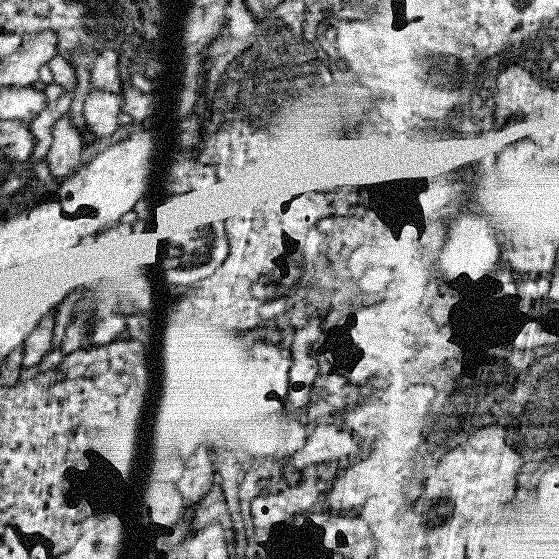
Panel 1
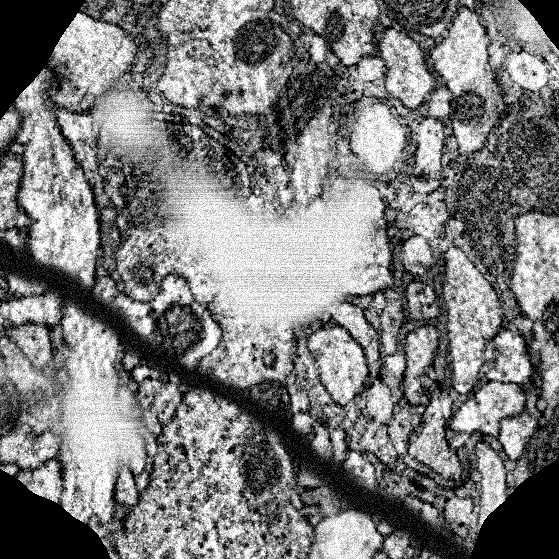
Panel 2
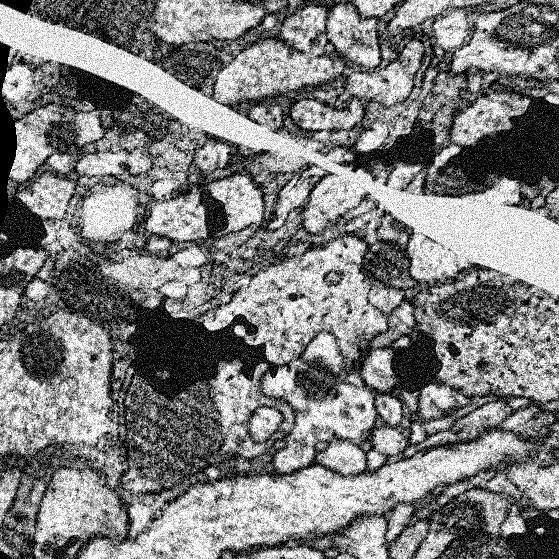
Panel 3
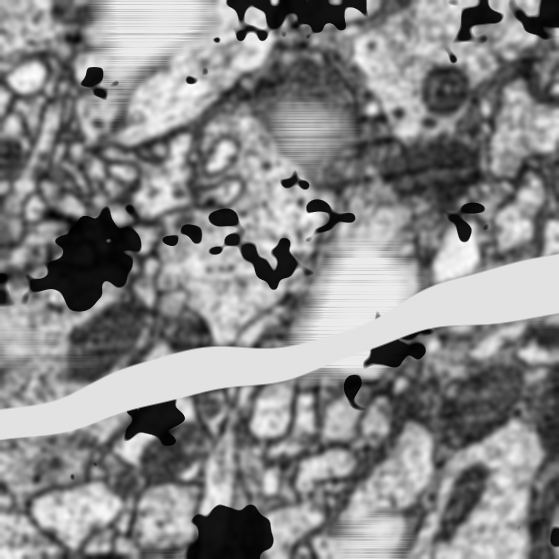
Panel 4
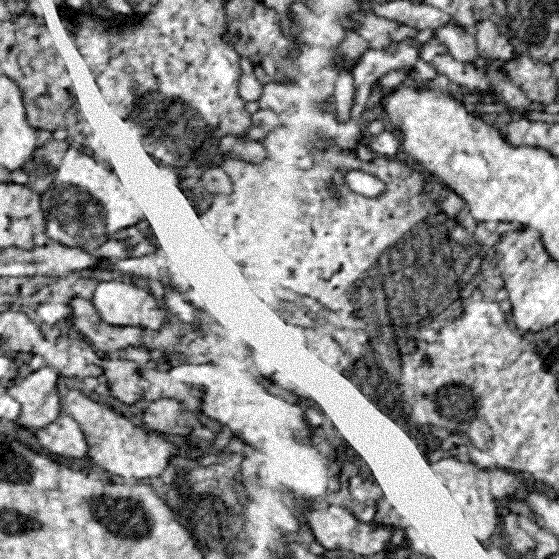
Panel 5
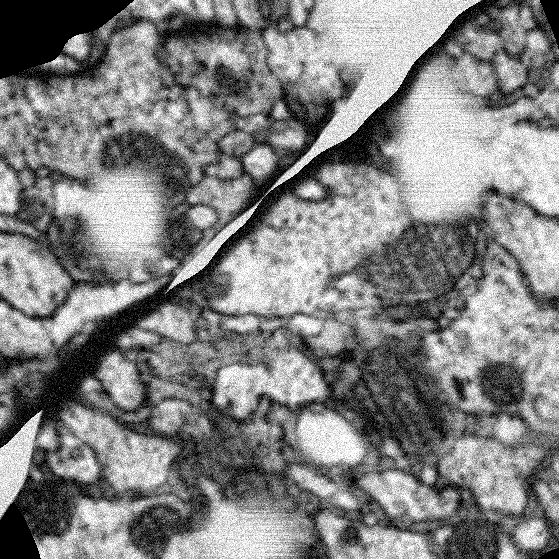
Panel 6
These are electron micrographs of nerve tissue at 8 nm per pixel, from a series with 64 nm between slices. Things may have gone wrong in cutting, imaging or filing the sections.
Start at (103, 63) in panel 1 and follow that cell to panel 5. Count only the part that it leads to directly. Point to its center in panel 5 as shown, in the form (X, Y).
(490, 46)

